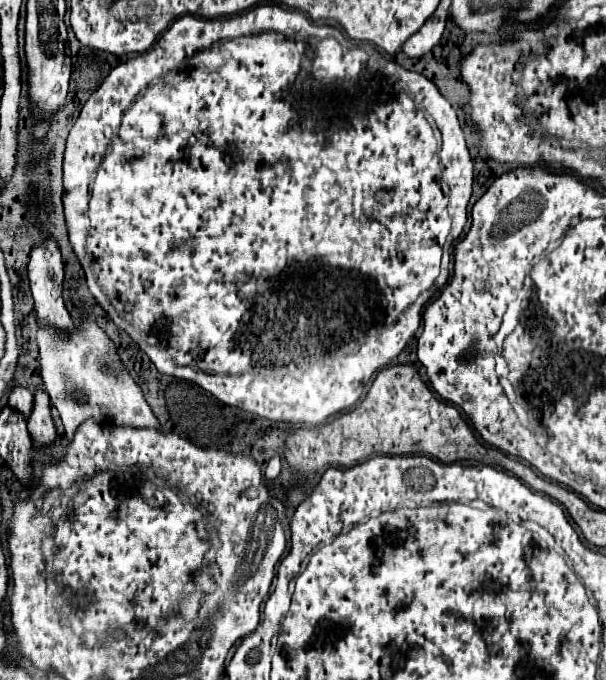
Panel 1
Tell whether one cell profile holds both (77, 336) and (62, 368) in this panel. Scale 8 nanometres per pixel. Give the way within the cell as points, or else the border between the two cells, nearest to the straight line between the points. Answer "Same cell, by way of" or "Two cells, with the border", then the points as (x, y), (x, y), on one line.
Same cell, by way of (80, 350), (70, 365)

